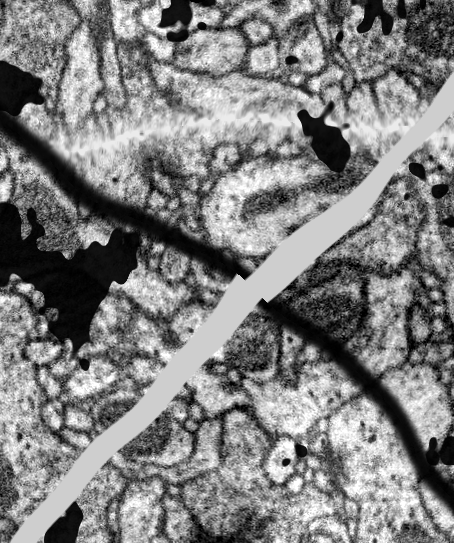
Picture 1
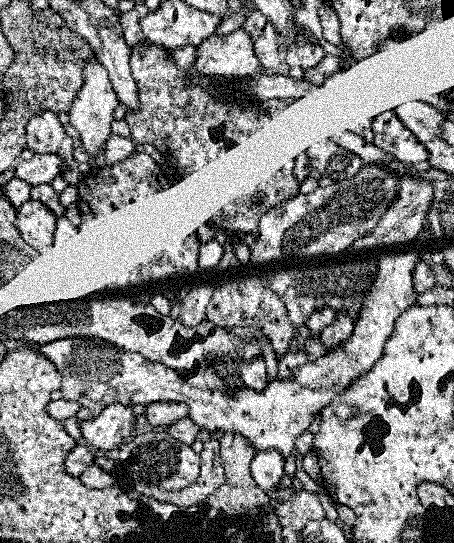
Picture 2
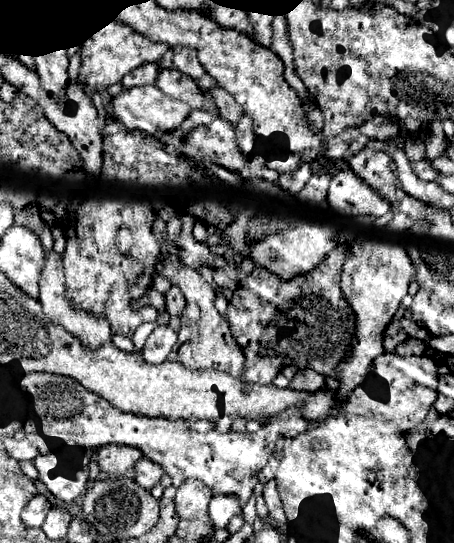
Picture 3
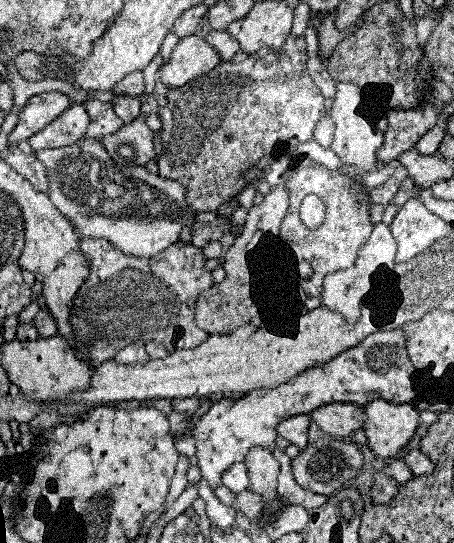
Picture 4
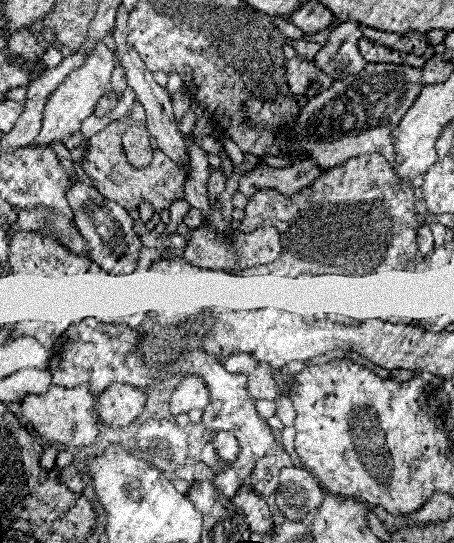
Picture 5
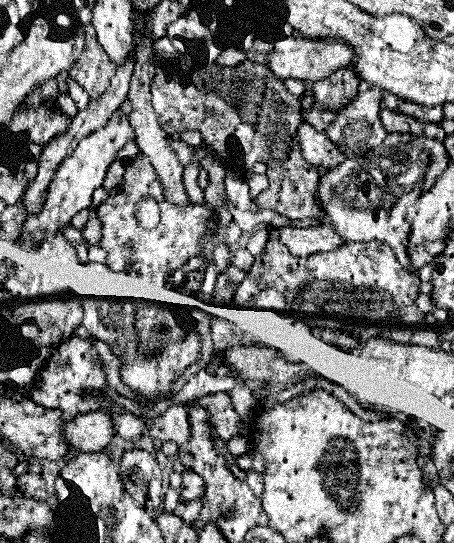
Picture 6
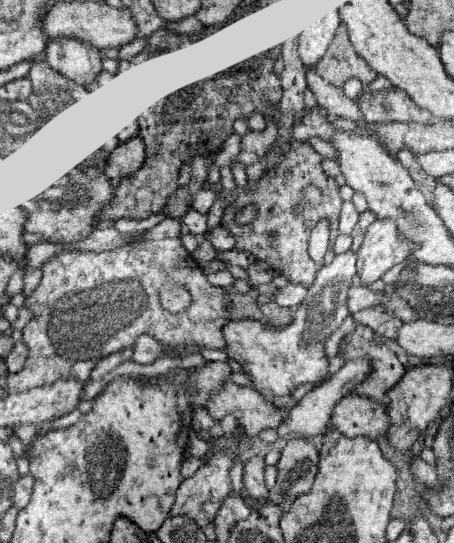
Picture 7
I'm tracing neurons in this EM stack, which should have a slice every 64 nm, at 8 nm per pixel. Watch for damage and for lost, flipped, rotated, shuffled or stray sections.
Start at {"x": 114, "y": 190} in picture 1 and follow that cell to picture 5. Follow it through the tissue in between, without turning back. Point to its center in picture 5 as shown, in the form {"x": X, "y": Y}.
{"x": 106, "y": 163}

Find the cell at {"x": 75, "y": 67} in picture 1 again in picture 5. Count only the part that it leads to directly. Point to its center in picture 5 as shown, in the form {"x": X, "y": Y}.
{"x": 77, "y": 95}

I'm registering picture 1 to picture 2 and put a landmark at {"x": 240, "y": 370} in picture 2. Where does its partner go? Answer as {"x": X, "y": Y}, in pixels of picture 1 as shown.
{"x": 246, "y": 355}

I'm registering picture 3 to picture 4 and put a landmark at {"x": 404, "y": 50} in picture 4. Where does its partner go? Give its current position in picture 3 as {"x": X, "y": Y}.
{"x": 9, "y": 152}

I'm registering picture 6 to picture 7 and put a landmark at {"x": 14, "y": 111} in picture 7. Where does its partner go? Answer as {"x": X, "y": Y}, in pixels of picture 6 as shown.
{"x": 401, "y": 144}

